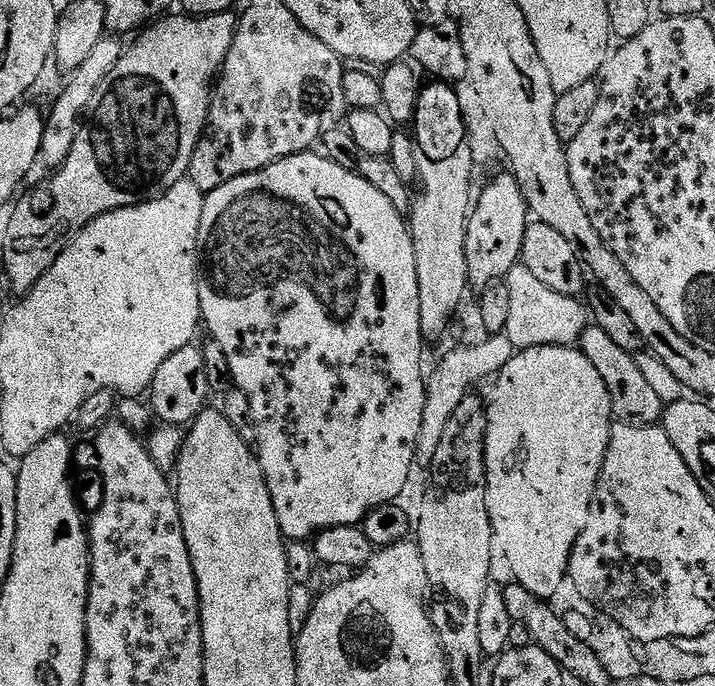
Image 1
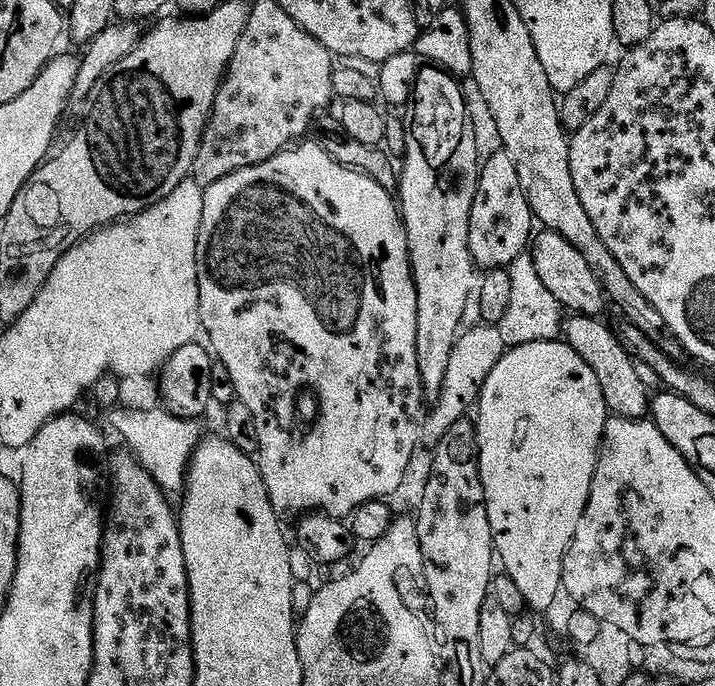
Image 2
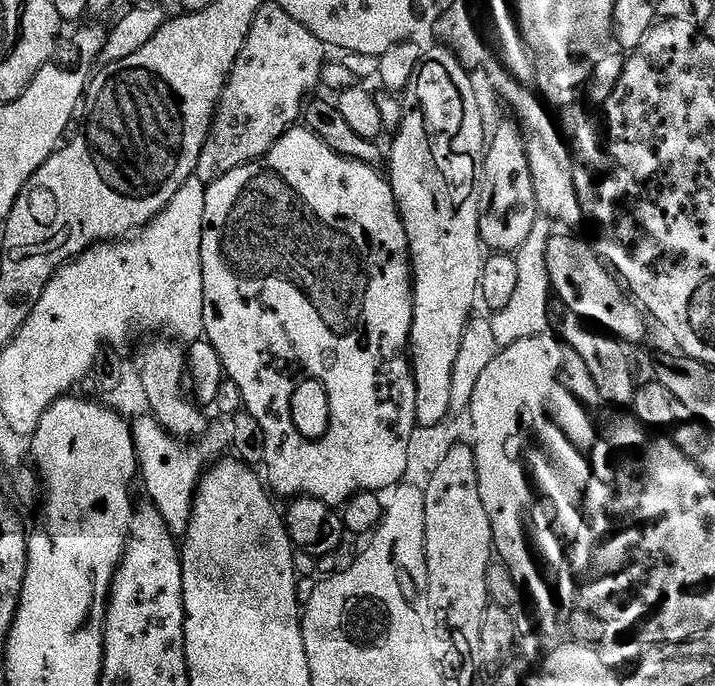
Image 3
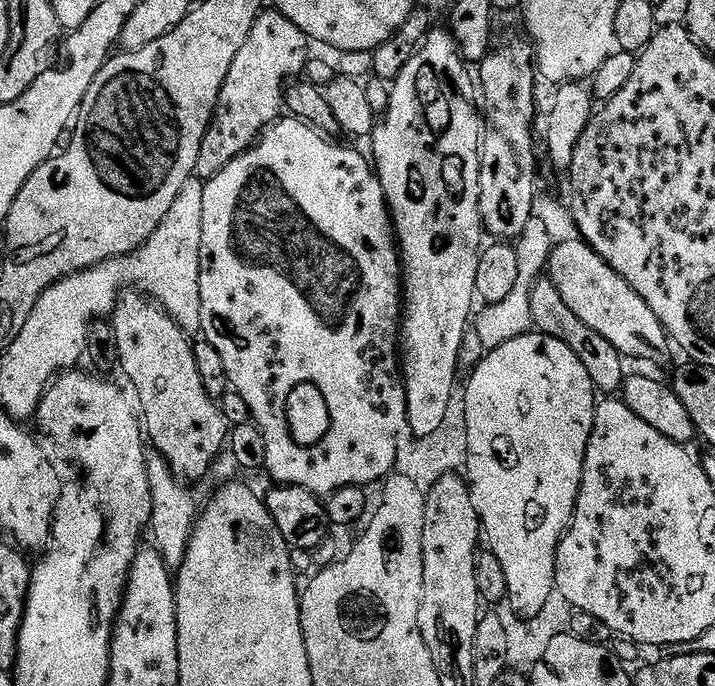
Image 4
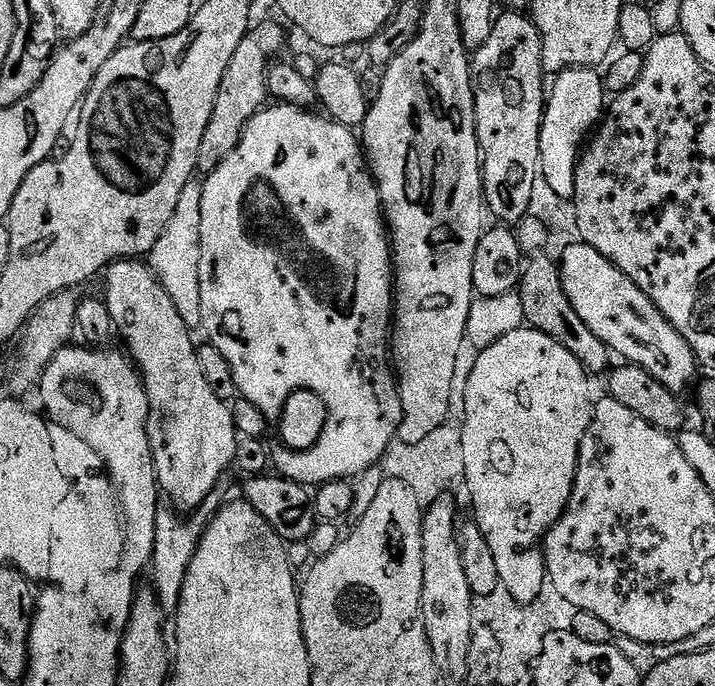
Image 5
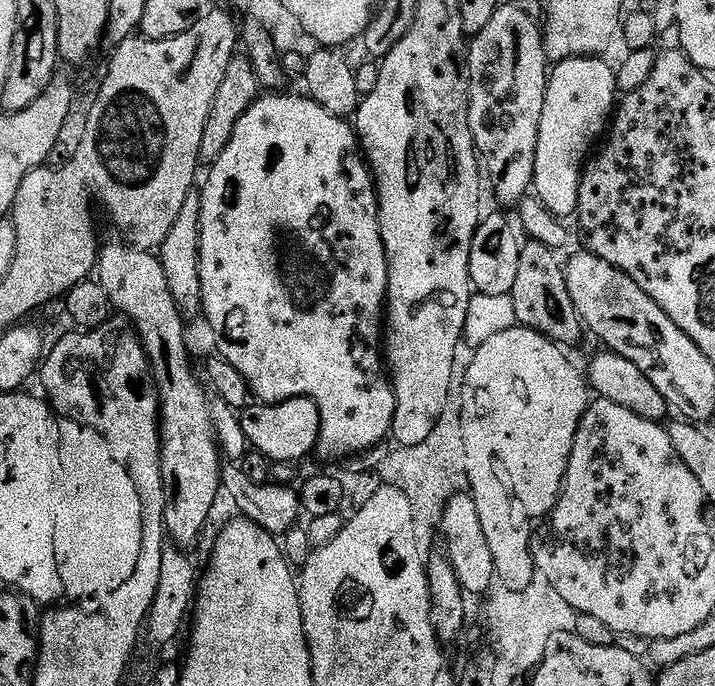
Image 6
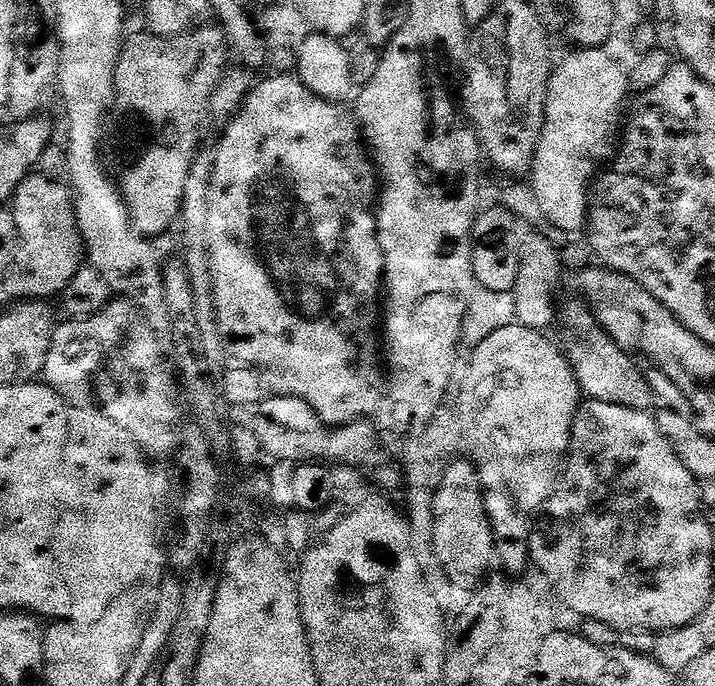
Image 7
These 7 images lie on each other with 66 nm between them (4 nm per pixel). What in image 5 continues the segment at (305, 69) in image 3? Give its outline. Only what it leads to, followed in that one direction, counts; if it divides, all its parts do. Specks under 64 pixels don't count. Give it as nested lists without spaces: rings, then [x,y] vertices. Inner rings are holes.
[[[258,24],[248,31],[246,38],[242,38],[242,46],[234,50],[234,58],[230,58],[230,66],[226,66],[222,86],[218,86],[214,114],[210,114],[210,126],[206,126],[206,134],[202,134],[202,146],[198,146],[196,167],[201,173],[212,172],[234,151],[244,128],[269,103],[266,84],[268,66],[284,48],[284,32],[276,24]]]

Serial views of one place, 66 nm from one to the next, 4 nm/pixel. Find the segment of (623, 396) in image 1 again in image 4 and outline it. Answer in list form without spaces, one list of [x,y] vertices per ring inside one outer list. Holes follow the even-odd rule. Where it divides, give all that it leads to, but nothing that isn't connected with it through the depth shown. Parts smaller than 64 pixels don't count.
[[[541,278],[532,285],[530,318],[535,331],[550,338],[558,338],[558,342],[566,342],[566,346],[574,350],[574,354],[578,355],[578,360],[586,367],[586,374],[590,376],[599,393],[614,394],[623,387],[626,379],[626,371],[624,372],[622,366],[623,356],[614,346],[610,346],[610,342],[606,342],[606,338],[602,338],[602,334],[598,334],[598,330],[590,330],[590,326],[586,326],[586,322],[582,322],[582,318],[578,318],[578,314],[574,314],[574,310],[570,310],[566,302],[562,302],[562,294],[558,294],[558,286],[554,286],[552,280]]]

